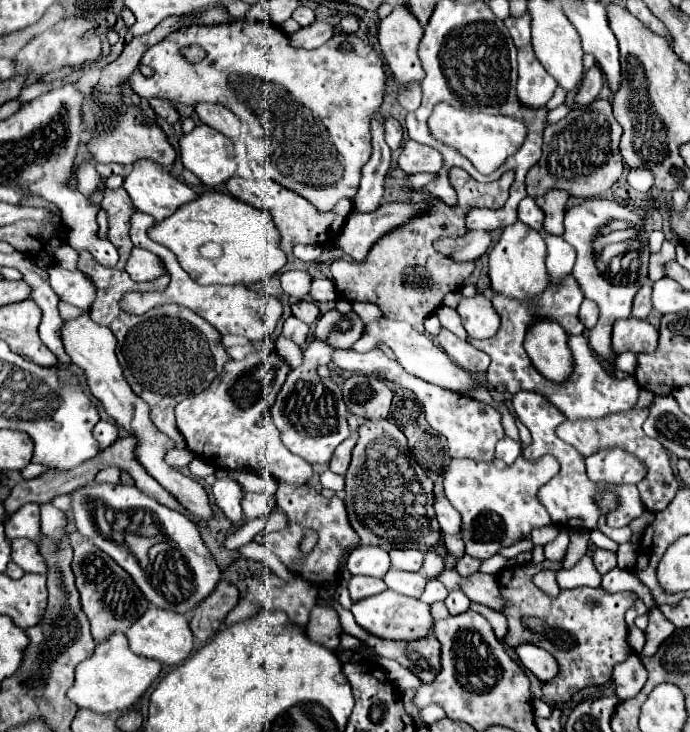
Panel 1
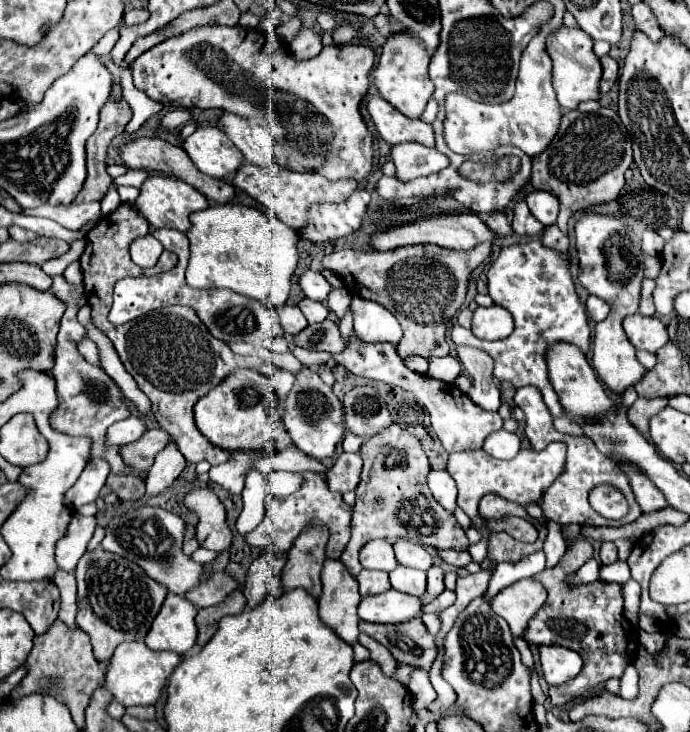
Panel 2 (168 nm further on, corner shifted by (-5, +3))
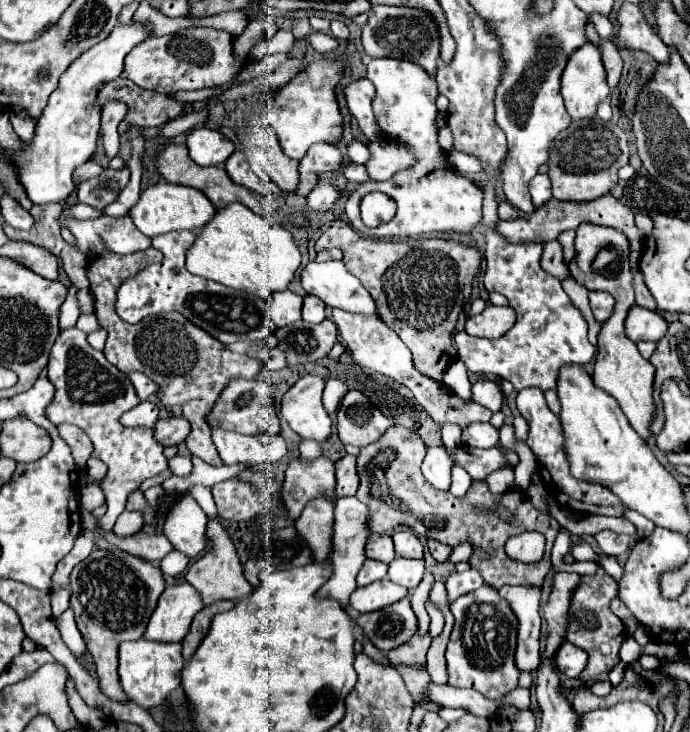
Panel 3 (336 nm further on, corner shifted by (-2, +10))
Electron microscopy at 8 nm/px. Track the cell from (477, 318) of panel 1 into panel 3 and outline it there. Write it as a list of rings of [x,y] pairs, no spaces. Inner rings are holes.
[[[487,305],[479,315],[467,319],[465,331],[475,337],[499,339],[503,337],[515,323],[515,311],[511,307]]]

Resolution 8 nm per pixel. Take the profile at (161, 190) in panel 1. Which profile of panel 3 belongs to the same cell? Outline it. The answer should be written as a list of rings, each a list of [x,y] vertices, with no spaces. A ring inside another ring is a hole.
[[[157,183],[157,185],[147,187],[141,193],[139,201],[129,209],[129,217],[133,219],[135,227],[147,237],[155,237],[155,235],[169,233],[169,231],[181,231],[181,229],[197,231],[213,215],[215,215],[215,207],[201,191],[193,187],[181,187],[175,183]]]

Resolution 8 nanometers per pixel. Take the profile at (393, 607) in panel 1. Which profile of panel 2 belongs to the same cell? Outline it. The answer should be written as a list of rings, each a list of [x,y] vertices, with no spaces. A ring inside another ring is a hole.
[[[386,590],[376,596],[364,596],[358,604],[358,616],[366,622],[396,624],[422,614],[422,602],[416,596],[398,590]]]

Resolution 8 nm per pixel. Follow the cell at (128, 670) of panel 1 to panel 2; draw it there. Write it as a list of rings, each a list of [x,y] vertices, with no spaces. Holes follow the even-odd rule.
[[[124,642],[124,644],[120,644],[116,648],[110,664],[106,666],[104,686],[124,706],[156,704],[156,700],[162,694],[162,688],[166,686],[168,676],[174,672],[174,668],[180,664],[180,660],[182,660],[180,654],[174,654],[174,652],[154,652],[144,642]]]

